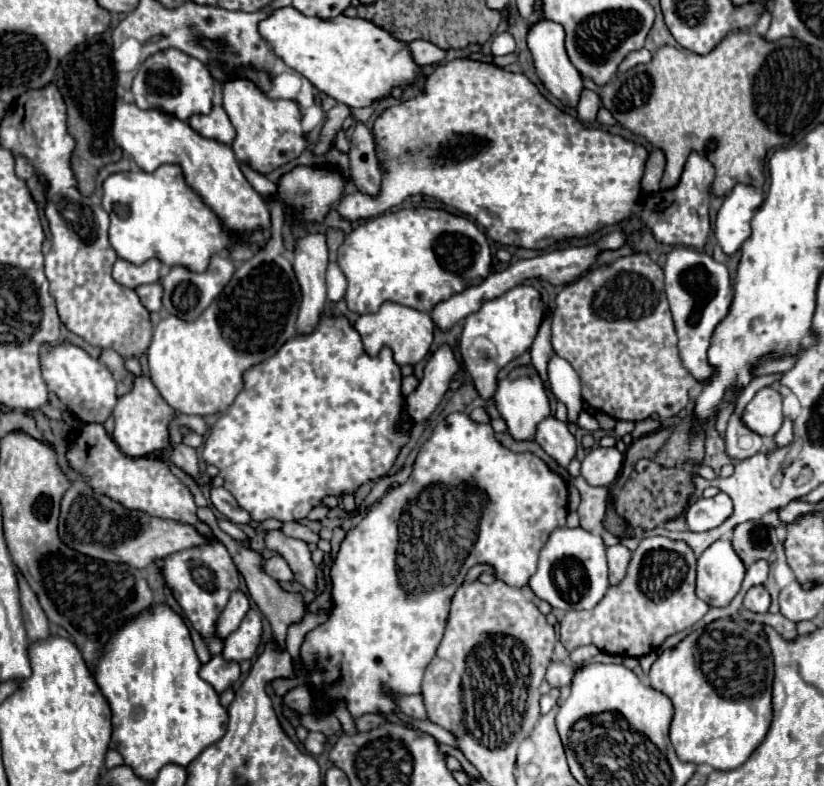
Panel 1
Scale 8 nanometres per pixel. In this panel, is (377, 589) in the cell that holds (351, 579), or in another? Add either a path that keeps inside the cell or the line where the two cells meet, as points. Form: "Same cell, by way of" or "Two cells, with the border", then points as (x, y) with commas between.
Same cell, by way of (364, 581)

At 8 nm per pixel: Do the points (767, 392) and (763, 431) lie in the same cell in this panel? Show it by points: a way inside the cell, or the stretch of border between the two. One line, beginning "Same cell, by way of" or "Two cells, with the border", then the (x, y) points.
Same cell, by way of (764, 412)

